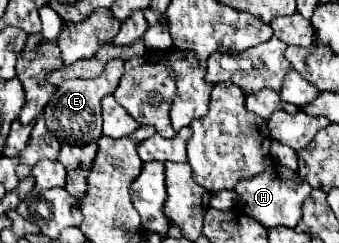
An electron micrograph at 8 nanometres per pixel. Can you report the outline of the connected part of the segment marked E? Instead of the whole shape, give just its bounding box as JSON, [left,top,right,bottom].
[45,59,123,145]

